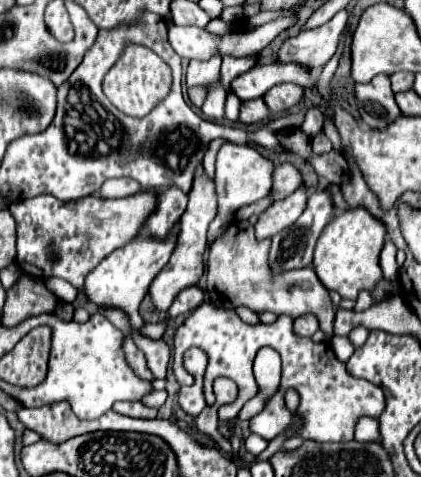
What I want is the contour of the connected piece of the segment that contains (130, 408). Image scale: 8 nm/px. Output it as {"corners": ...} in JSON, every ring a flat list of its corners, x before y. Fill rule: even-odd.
{"corners":[[115,402,113,410,123,416,133,416,133,418,155,418,157,408,149,408,143,402]]}

